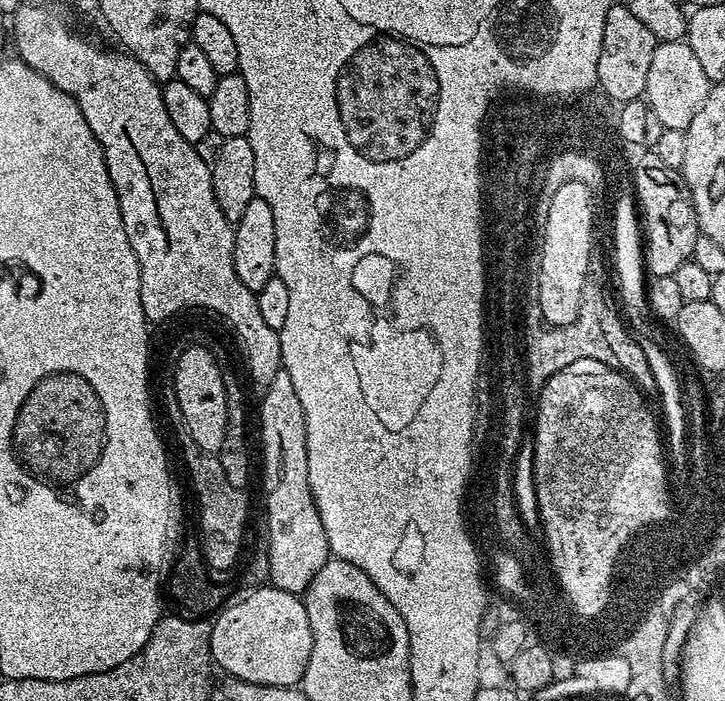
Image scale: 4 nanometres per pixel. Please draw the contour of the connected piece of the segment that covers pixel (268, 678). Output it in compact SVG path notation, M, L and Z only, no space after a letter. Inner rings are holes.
M256 586L251 591L249 596L242 597L237 604L232 602L221 608L215 619L211 621L212 636L208 640L208 645L212 651L215 667L218 666L222 671L228 672L224 674L229 677L255 684L299 685L304 678L306 662L310 662L310 646L312 645L310 618L306 618L306 606L303 599L297 593L271 586Z

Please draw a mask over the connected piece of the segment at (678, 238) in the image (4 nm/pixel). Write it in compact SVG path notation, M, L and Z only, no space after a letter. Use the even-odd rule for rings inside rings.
M655 158L649 159L637 171L635 202L639 213L640 227L644 236L644 267L649 277L672 276L682 262L692 259L694 242L701 236L700 223L696 217L696 207L683 175L675 168L662 166Z

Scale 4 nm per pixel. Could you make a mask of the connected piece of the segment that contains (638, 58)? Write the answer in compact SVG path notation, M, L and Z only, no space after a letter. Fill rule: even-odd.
M621 2L613 3L606 14L606 26L602 26L602 54L598 54L598 88L628 103L639 100L646 90L646 74L650 74L650 62L654 58L657 38L649 27L630 14Z

